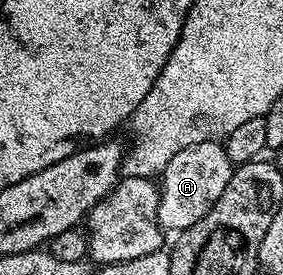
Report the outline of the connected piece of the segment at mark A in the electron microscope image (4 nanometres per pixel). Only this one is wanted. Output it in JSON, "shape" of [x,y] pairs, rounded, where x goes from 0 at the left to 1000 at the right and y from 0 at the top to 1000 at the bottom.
{"shape":[[[784,513],[686,516],[668,538],[640,538],[640,553],[597,582],[558,665],[555,785],[580,840],[661,836],[696,815],[710,785],[735,778],[781,698],[795,698],[795,669],[809,669],[820,615],[823,593],[809,582],[802,535]]]}

